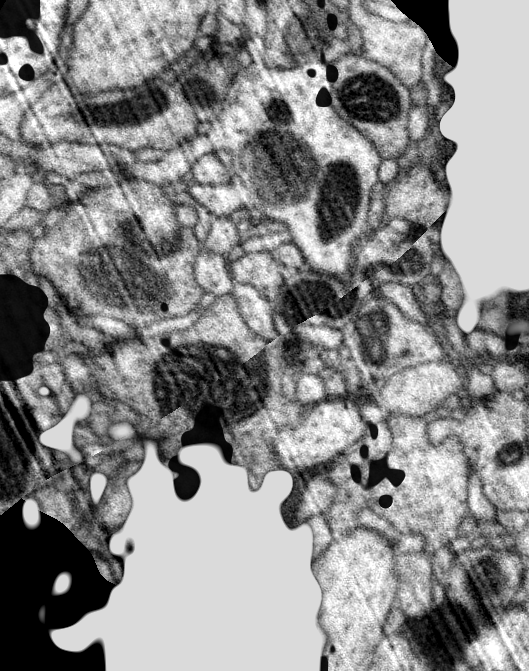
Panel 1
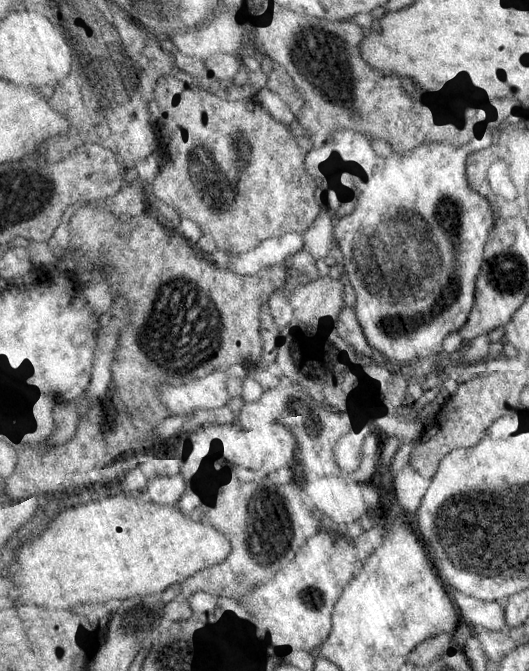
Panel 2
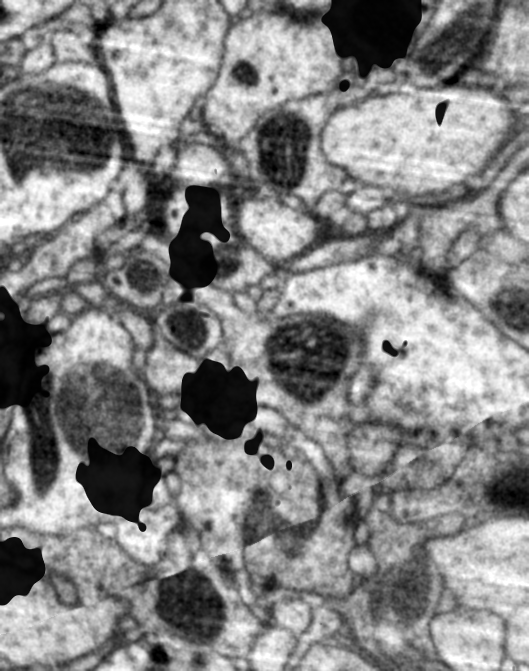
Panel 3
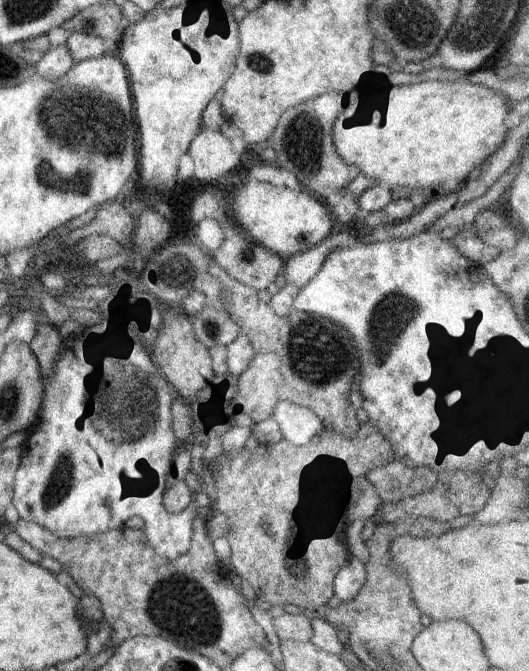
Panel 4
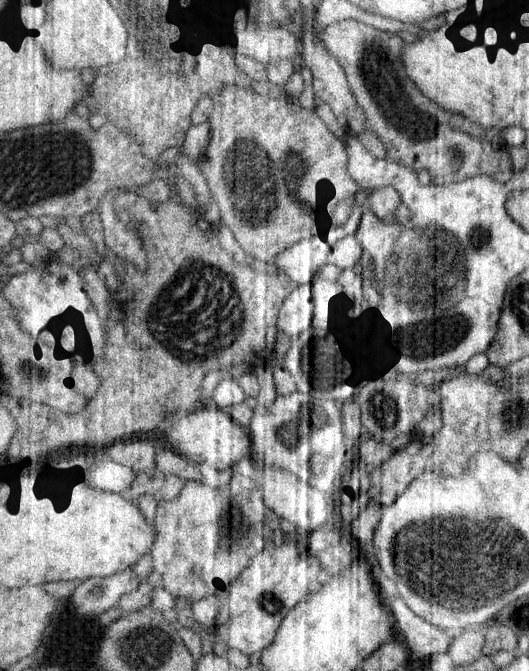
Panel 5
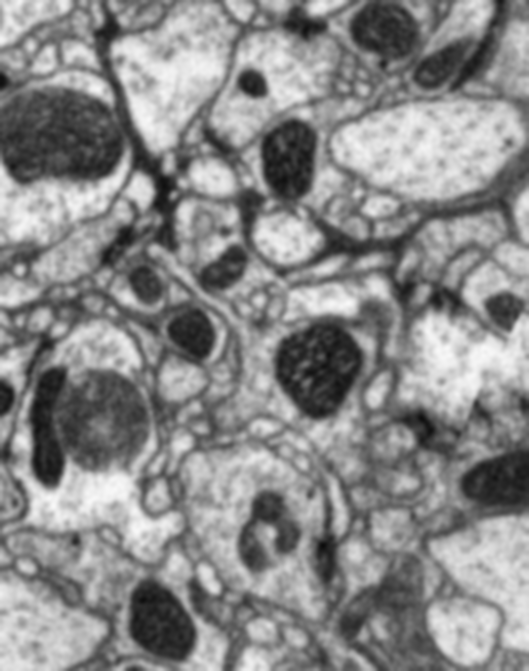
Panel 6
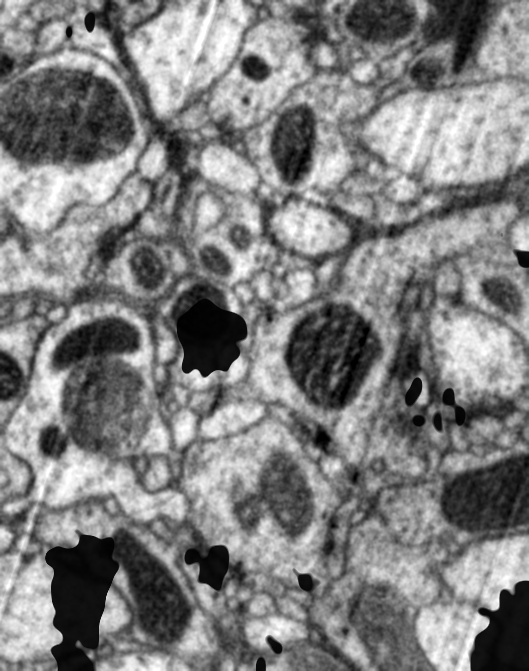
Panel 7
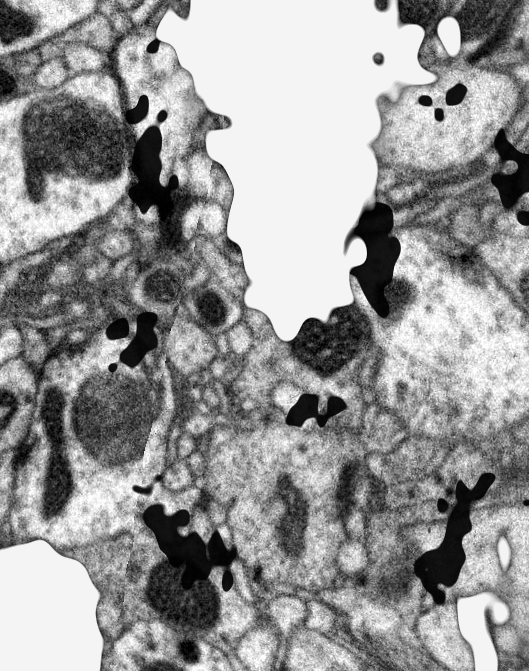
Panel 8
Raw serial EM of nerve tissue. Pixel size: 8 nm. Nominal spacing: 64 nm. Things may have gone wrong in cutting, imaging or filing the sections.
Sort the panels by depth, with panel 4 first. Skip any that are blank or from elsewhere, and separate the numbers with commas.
4, 8, 3, 6, 2, 7, 5, 1

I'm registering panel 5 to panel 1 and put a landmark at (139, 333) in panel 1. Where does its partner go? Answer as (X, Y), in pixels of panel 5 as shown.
(215, 230)

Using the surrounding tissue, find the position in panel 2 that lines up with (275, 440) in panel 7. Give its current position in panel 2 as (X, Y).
(227, 236)

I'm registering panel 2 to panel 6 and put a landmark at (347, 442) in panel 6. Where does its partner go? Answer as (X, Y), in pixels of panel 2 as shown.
(149, 256)

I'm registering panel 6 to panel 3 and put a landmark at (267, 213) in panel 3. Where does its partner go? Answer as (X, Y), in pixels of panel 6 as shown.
(275, 221)

